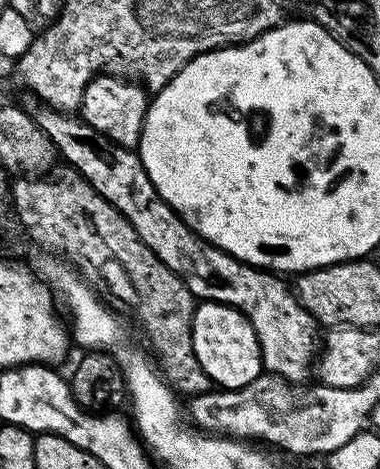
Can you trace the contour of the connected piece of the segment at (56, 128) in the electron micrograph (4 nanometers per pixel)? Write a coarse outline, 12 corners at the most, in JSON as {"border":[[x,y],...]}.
{"border":[[80,116],[38,127],[198,302],[251,323],[261,364],[310,380],[319,324],[157,194],[140,152]]}

